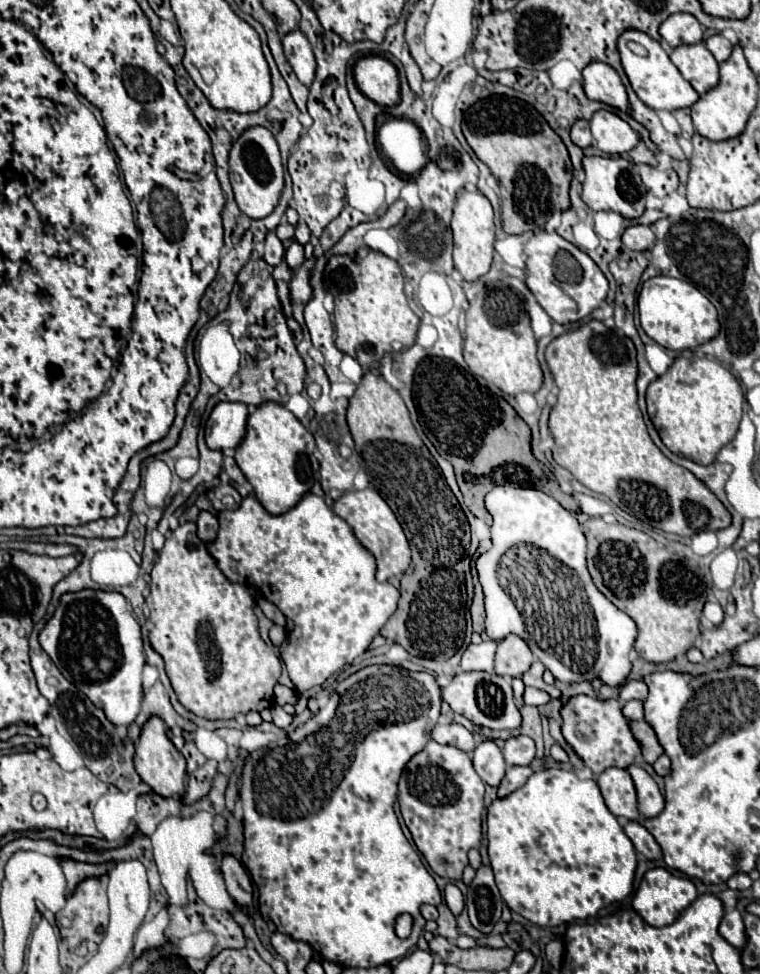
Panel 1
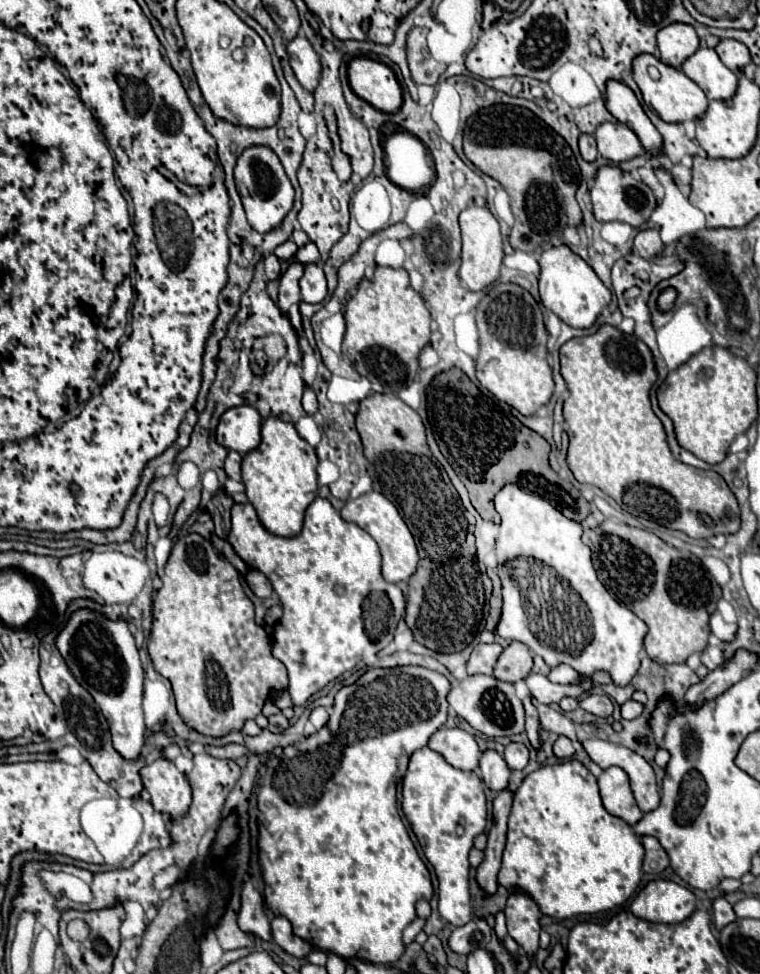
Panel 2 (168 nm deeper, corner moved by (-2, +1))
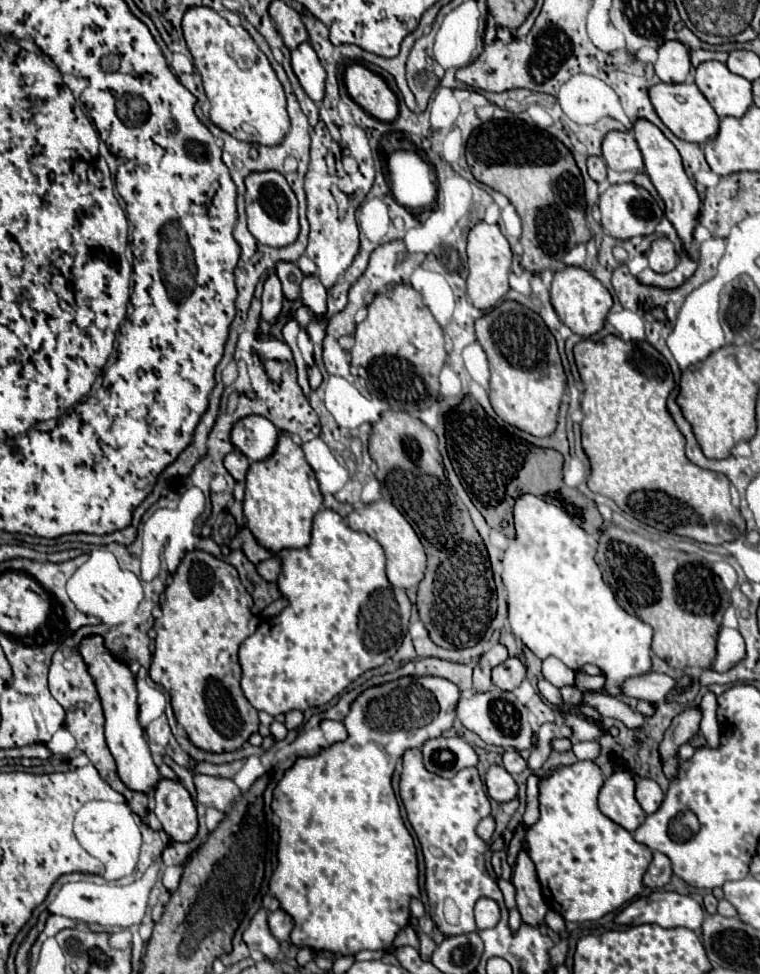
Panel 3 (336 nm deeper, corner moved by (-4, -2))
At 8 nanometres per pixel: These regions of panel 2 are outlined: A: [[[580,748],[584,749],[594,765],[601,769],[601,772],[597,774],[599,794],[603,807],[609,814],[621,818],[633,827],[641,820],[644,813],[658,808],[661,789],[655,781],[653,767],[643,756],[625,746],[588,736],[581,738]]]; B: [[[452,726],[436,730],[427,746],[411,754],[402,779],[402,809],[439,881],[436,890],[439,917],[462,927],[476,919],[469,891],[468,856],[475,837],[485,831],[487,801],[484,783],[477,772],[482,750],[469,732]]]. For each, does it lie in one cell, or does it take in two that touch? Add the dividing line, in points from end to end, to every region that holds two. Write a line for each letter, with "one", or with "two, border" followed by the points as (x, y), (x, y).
A: two, border (601, 770), (613, 765), (622, 769), (628, 777), (629, 787), (636, 805), (643, 813)
B: two, border (426, 746), (436, 751), (454, 767), (476, 771)

